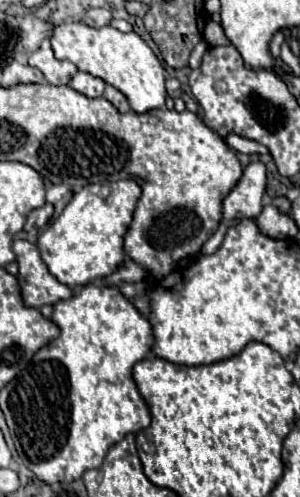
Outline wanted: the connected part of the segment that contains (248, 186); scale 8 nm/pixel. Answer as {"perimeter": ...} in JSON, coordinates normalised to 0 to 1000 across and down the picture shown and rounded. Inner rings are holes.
{"perimeter":[[[837,324],[830,336],[810,336],[810,352],[770,388],[743,400],[743,441],[837,441],[857,437],[877,421],[883,392],[883,332],[870,324]]]}

